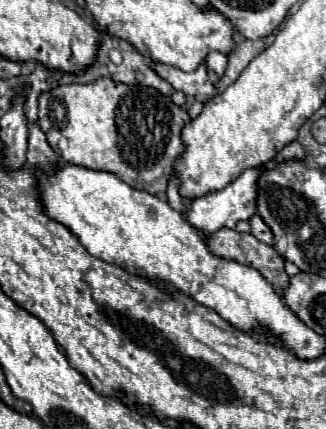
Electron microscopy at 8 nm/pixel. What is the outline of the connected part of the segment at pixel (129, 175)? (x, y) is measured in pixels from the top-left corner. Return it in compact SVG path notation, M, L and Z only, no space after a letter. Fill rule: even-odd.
M99 78L93 84L69 84L59 86L51 92L43 92L39 96L39 128L45 132L49 146L59 154L61 160L77 166L85 166L91 170L107 170L121 178L135 190L145 190L149 194L157 194L167 188L169 176L173 172L173 164L183 152L181 128L189 120L189 114L175 106L169 96L159 94L153 88L143 86L127 86L113 82L109 78ZM59 138L67 140L67 148L59 148Z

